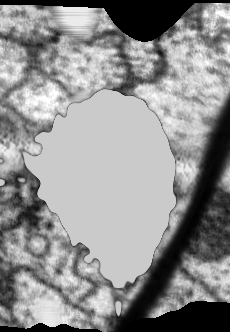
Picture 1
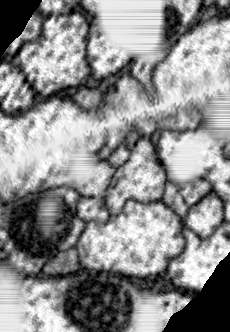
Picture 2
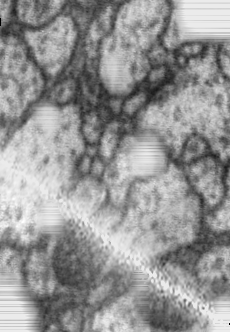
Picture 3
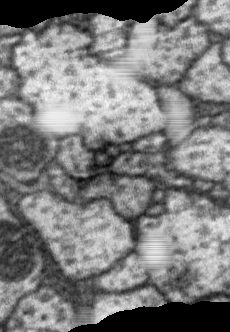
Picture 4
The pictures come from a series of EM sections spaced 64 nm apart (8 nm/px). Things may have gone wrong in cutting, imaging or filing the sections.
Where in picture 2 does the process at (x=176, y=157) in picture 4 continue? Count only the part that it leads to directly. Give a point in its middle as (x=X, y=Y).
(x=205, y=54)

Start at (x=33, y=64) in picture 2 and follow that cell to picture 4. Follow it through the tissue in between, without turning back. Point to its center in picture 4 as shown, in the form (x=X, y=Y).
(x=163, y=54)

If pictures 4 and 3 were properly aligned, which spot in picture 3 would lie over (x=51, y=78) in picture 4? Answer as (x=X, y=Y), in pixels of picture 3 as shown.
(x=22, y=204)

